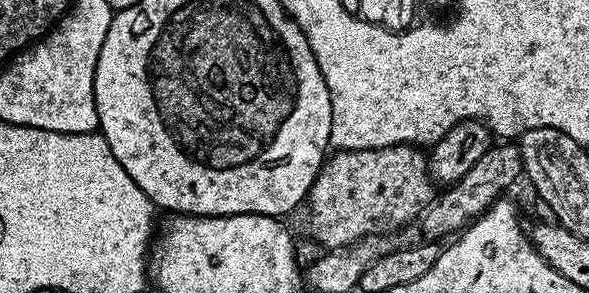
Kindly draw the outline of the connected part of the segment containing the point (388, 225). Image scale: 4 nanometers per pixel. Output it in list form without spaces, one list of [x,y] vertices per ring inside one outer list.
[[[398,144],[397,146],[385,146],[384,148],[370,148],[369,150],[335,150],[324,159],[323,165],[319,167],[317,178],[313,182],[309,193],[309,205],[311,204],[311,236],[320,244],[320,249],[334,250],[337,248],[348,248],[351,244],[356,244],[358,240],[363,240],[367,236],[386,236],[394,234],[407,227],[419,217],[422,208],[434,200],[437,195],[436,185],[431,179],[431,173],[427,170],[427,156],[424,155],[416,145]]]

